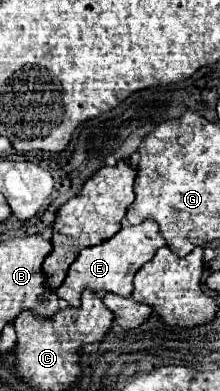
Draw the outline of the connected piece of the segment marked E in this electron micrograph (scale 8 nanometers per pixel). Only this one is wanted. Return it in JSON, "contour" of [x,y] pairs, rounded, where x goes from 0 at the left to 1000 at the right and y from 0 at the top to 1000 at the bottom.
{"contour":[[[655,565],[636,575],[564,570],[518,606],[464,616],[455,627],[391,632],[364,642],[364,652],[318,678],[291,724],[255,739],[255,749],[273,765],[291,765],[309,780],[336,780],[336,785],[364,780],[364,754],[382,739],[427,739],[436,749],[509,744],[527,754],[582,760],[600,739],[609,698],[627,698],[627,688],[691,662],[691,652],[709,647],[727,627],[755,627],[755,616],[727,606],[709,565]]]}

